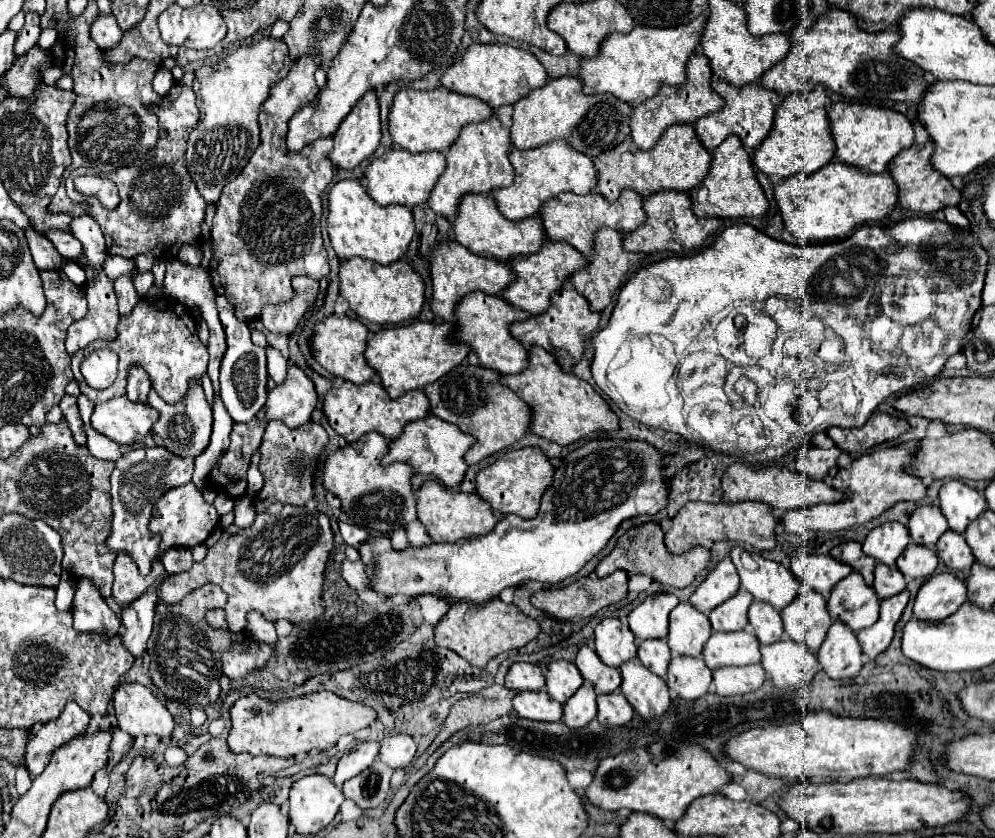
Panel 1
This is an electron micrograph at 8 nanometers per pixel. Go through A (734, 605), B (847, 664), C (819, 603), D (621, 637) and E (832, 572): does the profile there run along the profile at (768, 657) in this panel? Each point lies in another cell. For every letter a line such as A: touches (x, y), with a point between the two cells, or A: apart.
A: apart
B: touches (818, 661)
C: touches (804, 645)
D: apart
E: apart

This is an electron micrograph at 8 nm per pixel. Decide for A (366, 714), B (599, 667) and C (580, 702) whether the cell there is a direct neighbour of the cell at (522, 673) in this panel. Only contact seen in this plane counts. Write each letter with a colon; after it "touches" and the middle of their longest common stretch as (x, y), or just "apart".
A: apart
B: apart
C: apart

